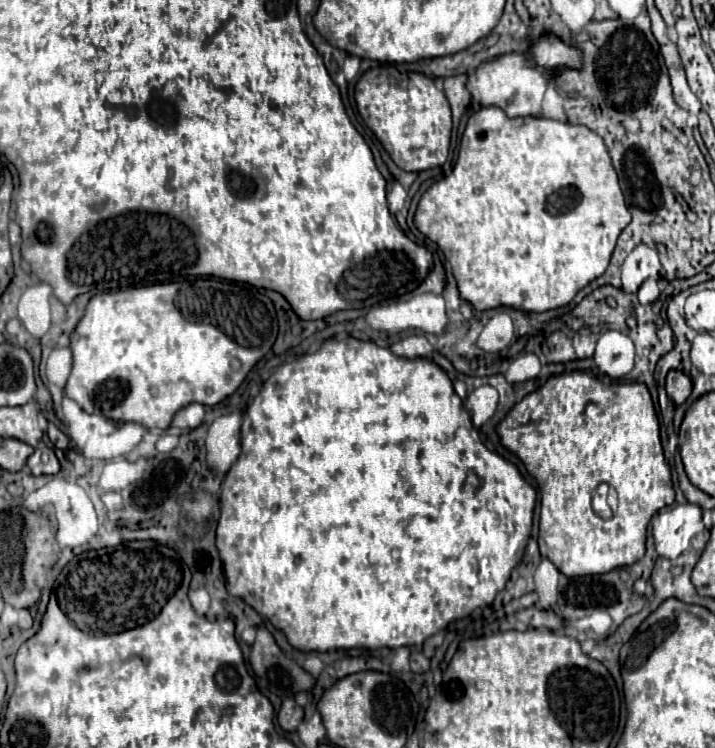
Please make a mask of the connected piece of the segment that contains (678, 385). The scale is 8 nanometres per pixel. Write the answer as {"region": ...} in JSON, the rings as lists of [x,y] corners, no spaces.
{"region":[[[670,370],[666,376],[665,390],[675,404],[683,404],[691,394],[693,384],[687,374],[679,370]]]}

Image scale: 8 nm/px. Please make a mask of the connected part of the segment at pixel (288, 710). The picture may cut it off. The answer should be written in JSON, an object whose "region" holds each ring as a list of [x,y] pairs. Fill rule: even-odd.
{"region":[[[287,698],[279,710],[279,724],[283,730],[287,732],[293,732],[297,730],[297,726],[303,722],[303,708],[293,700],[293,698]]]}

